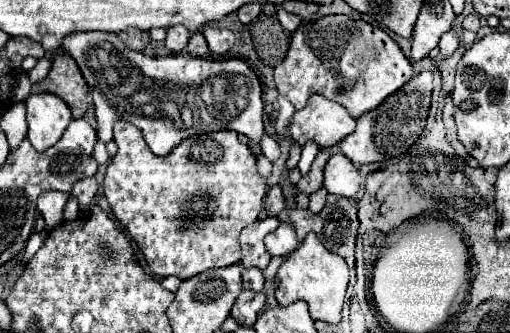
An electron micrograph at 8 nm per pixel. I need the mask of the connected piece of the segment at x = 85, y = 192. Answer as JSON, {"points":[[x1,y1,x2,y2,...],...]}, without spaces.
{"points":[[85,177,85,179,77,181,77,185,73,185,71,195,77,197,81,211,85,211,93,203,93,197,97,195,97,189,99,189,99,185,93,177]]}

